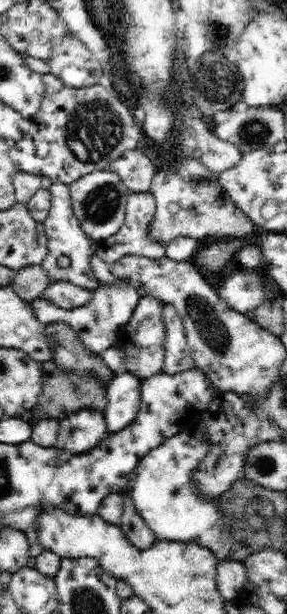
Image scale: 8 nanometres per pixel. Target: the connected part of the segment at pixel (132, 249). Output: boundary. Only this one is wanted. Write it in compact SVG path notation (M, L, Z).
M149 192L134 193L128 196L126 200L126 213L124 223L118 233L98 242L95 248L95 254L103 263L114 263L120 261L122 257L130 255L138 255L140 257L148 257L149 259L160 259L166 255L166 247L160 242L156 242L154 238L150 238L150 226L154 219L156 204L154 196Z

